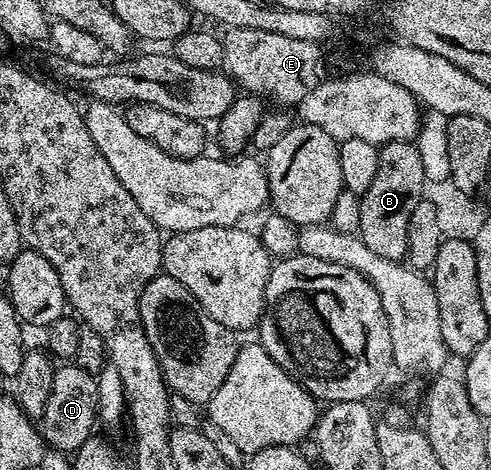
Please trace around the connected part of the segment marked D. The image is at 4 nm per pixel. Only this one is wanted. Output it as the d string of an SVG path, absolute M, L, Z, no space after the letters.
M65 362L54 371L54 381L51 385L51 394L39 419L39 431L46 445L53 452L75 454L94 435L93 427L98 427L97 418L97 377L94 373L83 370L75 362Z

